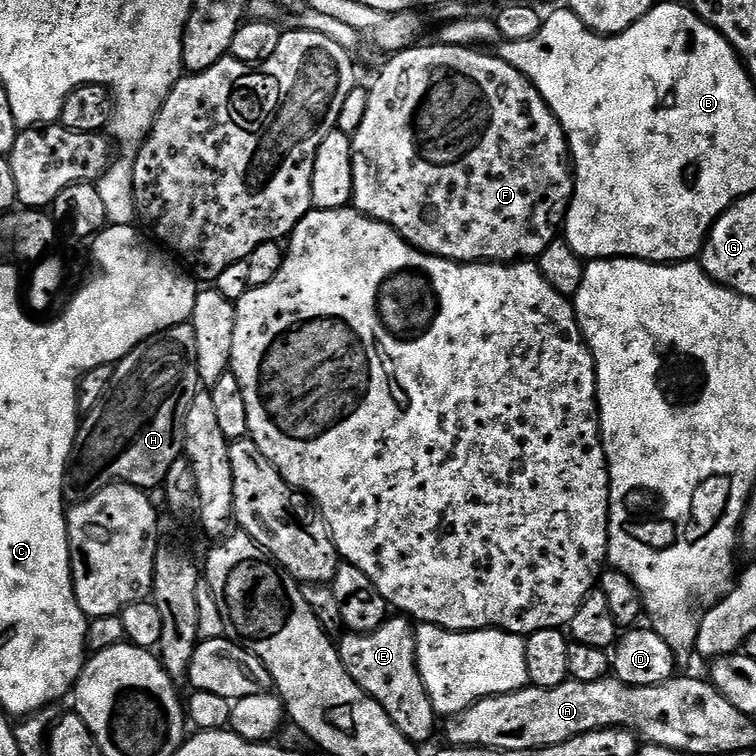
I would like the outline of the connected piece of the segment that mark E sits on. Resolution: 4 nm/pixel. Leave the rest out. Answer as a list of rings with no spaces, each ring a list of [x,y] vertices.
[[[389,618],[384,625],[373,632],[348,632],[338,640],[338,651],[342,658],[342,666],[362,686],[386,714],[390,714],[390,722],[402,730],[407,740],[417,746],[437,735],[438,717],[430,702],[430,694],[422,682],[422,674],[416,665],[416,634],[413,625],[407,619]]]

